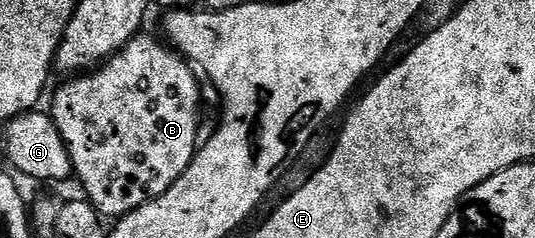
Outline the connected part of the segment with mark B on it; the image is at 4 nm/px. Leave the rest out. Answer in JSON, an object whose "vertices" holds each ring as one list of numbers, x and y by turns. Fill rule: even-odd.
{"vertices":[[138,35,133,40,128,41,121,52,109,58,100,67,94,68,84,75,77,75,72,79,66,80,69,82,53,97,51,116,55,127,59,131,59,135,63,139,63,143,67,147,67,151,71,155,71,163,73,164,76,180,81,180,81,185,85,188,86,193,84,193,84,196,89,204,105,219,109,219,109,217,113,217,112,219,126,217,131,211,143,207,149,201,153,201,159,195,166,193,181,178,183,171,187,171,187,167,193,161,193,156,197,154,199,148,197,128,201,125,201,89,197,86,198,74,194,72,190,62,182,57,180,53,166,47,160,40,157,42,155,38,145,36]]}

